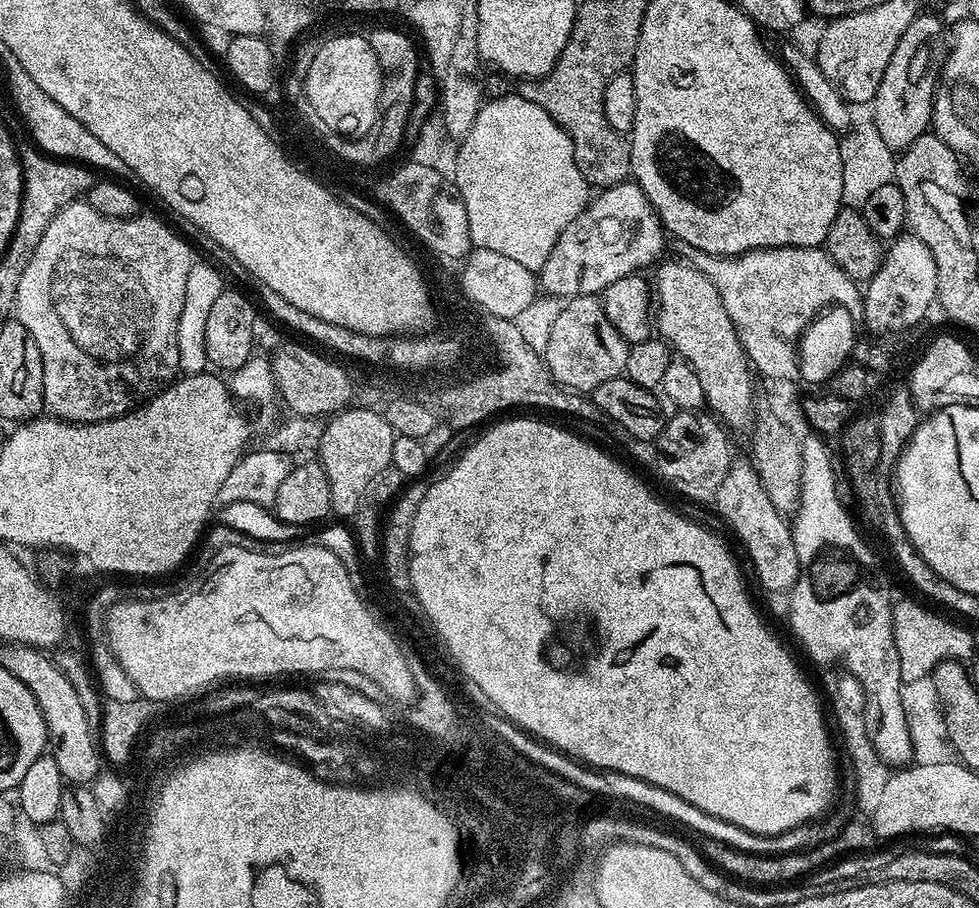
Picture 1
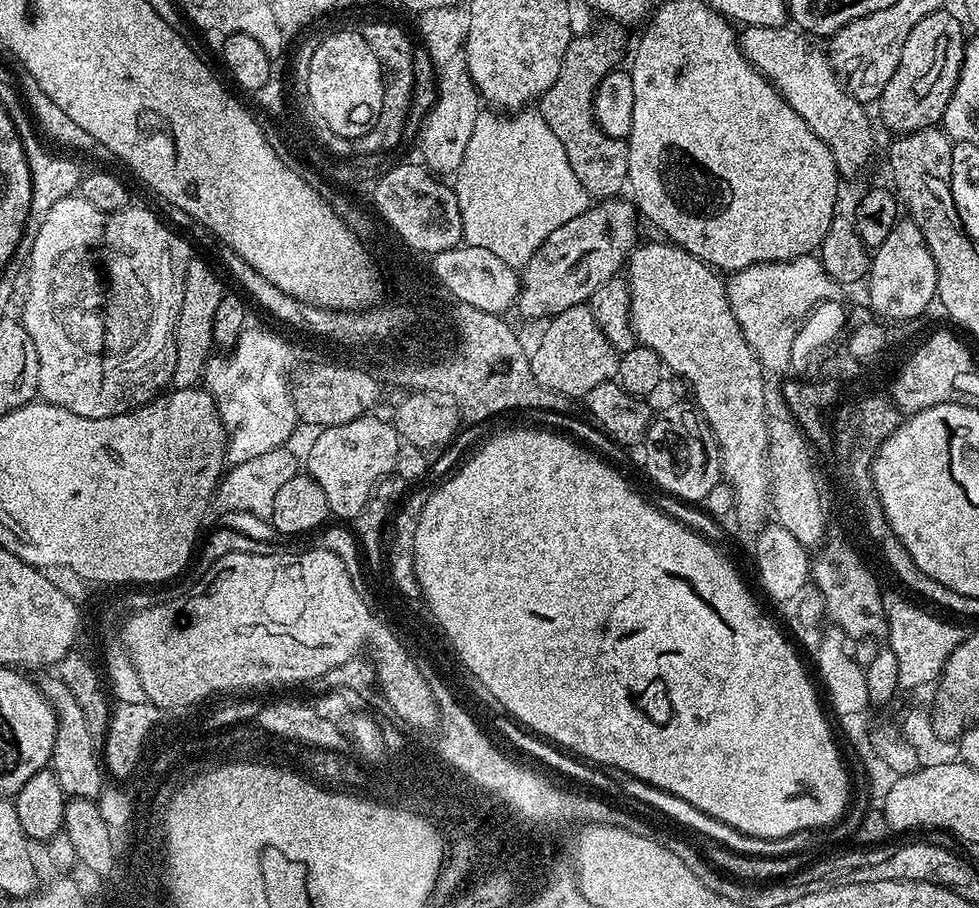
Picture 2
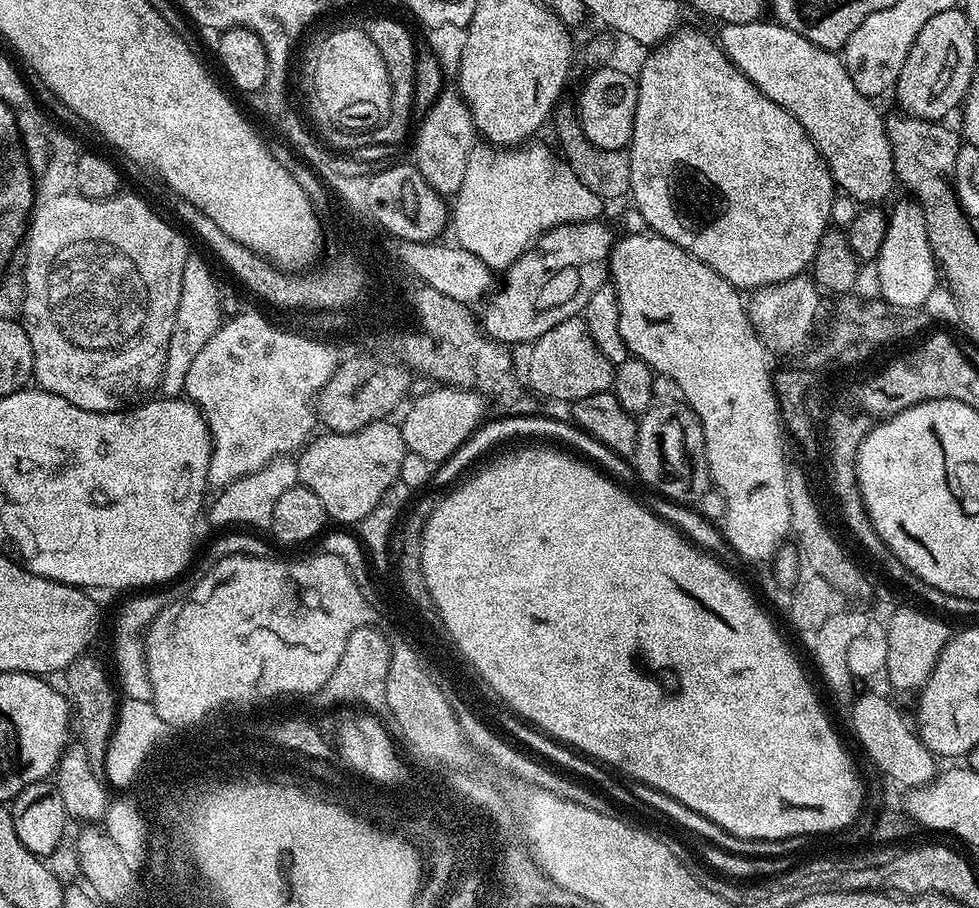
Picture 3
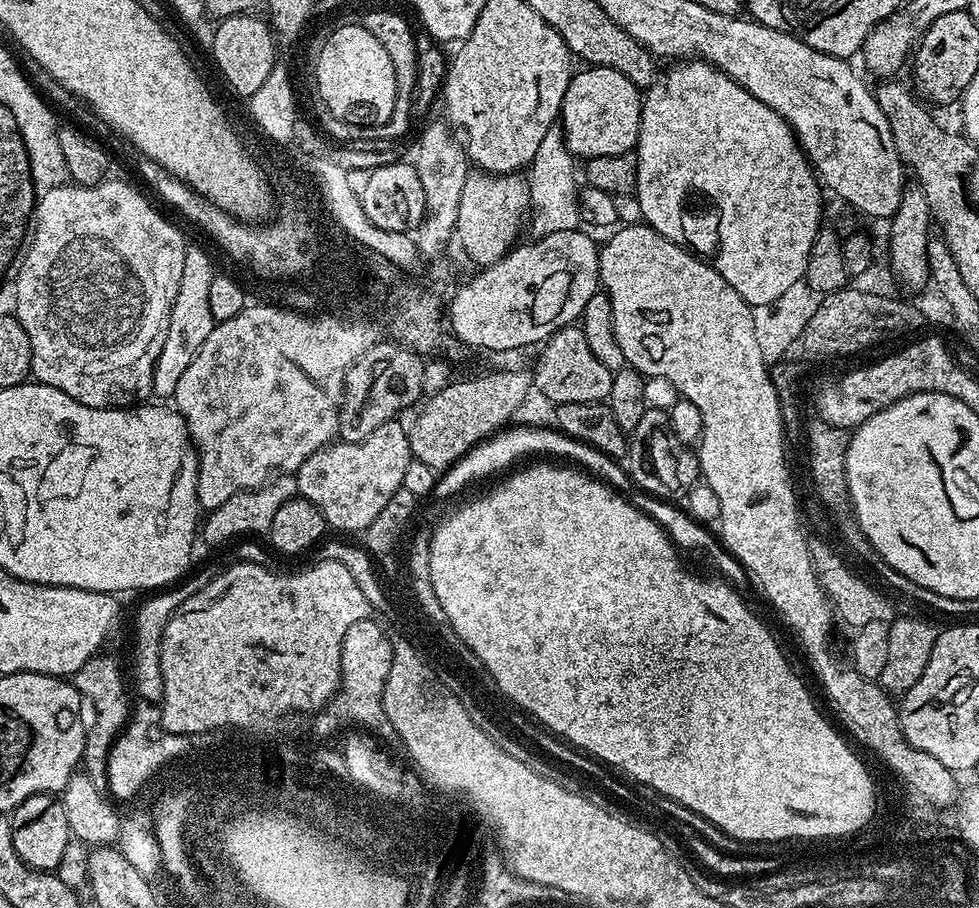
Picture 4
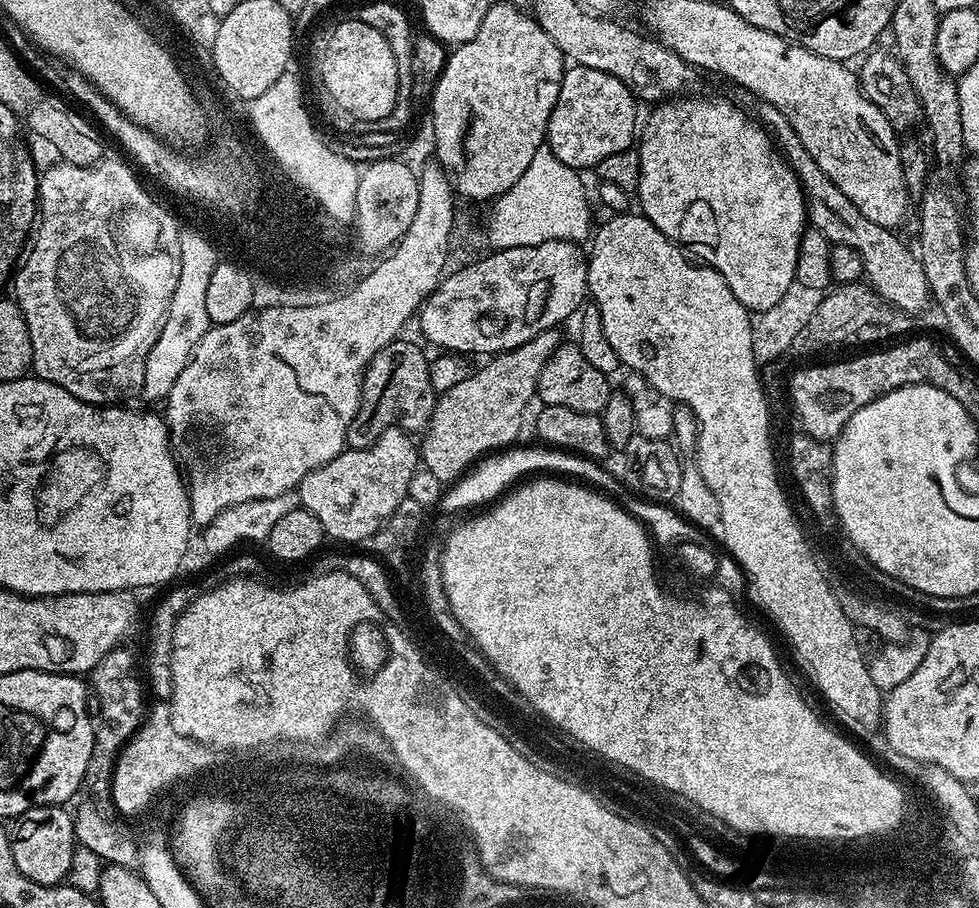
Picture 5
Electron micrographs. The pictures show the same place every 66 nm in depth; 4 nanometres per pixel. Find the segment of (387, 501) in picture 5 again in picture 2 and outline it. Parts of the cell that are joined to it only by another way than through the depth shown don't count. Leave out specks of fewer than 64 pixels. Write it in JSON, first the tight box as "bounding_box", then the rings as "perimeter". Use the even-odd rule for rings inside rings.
{"bounding_box":[307,414,401,522],"perimeter":[[[376,414],[321,428],[315,434],[317,436],[308,448],[307,475],[312,476],[318,486],[322,486],[329,513],[347,520],[344,522],[352,522],[377,491],[380,480],[395,473],[401,438],[394,425],[387,419],[379,420]]]}

